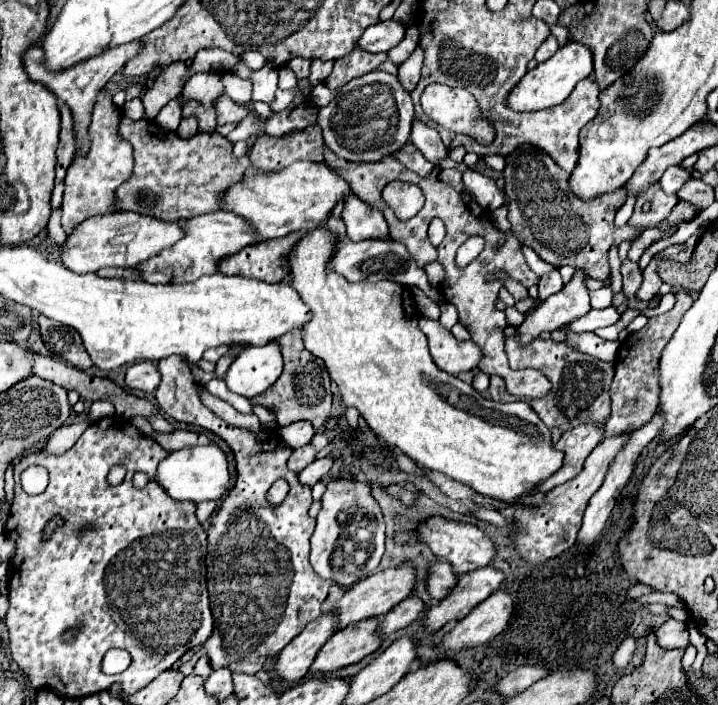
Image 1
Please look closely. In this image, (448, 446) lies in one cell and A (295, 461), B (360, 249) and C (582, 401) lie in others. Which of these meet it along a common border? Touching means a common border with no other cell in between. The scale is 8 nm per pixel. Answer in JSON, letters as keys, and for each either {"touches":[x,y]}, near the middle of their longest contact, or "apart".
{"A":"apart","B":{"touches":[359,281]},"C":{"touches":[537,414]}}

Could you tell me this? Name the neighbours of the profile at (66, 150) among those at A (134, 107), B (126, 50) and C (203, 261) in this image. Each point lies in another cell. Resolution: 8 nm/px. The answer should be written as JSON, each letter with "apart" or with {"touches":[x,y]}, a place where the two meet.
{"A":"apart","B":{"touches":[72,119]},"C":"apart"}

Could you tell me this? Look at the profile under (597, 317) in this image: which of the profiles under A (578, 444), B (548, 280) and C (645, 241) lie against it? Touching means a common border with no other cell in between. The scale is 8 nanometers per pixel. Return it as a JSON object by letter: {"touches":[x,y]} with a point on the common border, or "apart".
{"A":"apart","B":"apart","C":"apart"}

